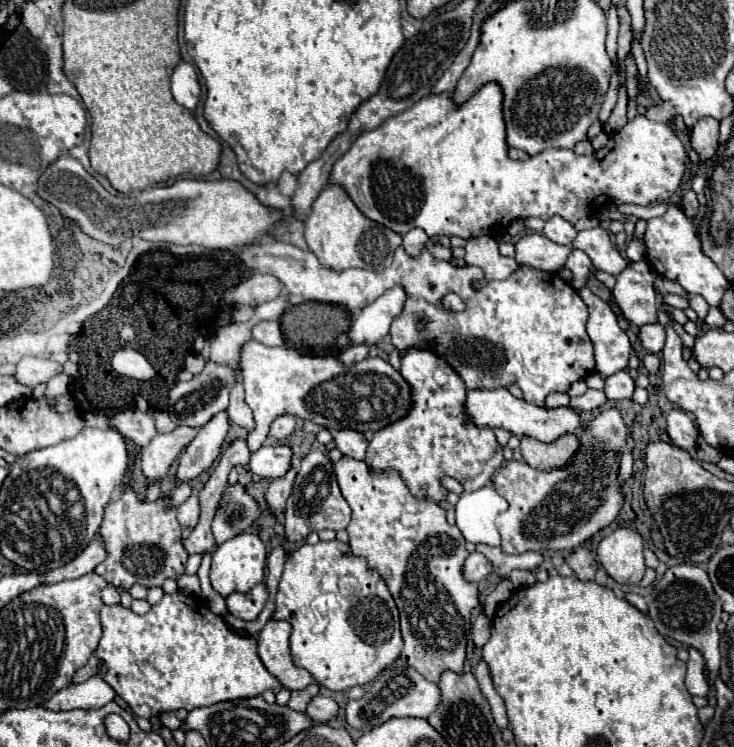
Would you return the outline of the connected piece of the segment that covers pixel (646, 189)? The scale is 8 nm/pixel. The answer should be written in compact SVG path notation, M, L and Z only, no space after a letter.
M488 83L484 87L480 87L466 103L462 105L454 105L452 99L450 99L450 93L440 93L440 95L428 95L424 97L422 101L414 103L410 109L386 119L378 129L372 129L372 131L364 131L354 143L352 147L334 163L332 167L332 173L330 173L330 183L332 185L340 185L348 197L358 197L356 203L360 205L358 209L370 217L372 221L388 227L388 229L394 229L398 235L406 235L410 229L414 227L422 227L426 231L428 237L432 235L446 235L446 237L452 237L452 235L458 235L462 239L470 239L470 237L478 237L478 235L502 235L508 225L514 221L514 219L528 219L528 217L540 217L544 221L548 221L550 217L554 215L560 215L562 219L570 221L572 225L582 219L582 217L594 217L606 203L614 203L614 205L624 205L624 203L632 203L632 205L650 205L654 201L670 201L670 197L674 195L674 191L678 189L680 181L682 181L682 175L686 171L686 149L682 145L682 141L676 137L676 133L666 125L666 123L658 123L658 121L650 121L646 119L644 115L636 115L632 121L628 121L628 125L624 125L610 141L606 147L594 151L592 155L588 157L582 157L582 155L576 155L574 151L570 149L544 149L542 153L530 157L528 161L512 161L508 157L508 147L504 147L504 141L506 141L506 131L504 131L504 119L502 119L502 91L496 83Z

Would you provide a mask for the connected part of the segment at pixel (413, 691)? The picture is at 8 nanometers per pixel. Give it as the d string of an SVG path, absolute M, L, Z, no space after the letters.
M392 665L384 669L370 689L366 689L364 697L350 699L344 707L346 723L358 731L370 731L392 717L418 717L426 719L430 713L436 711L440 703L440 689L436 683L426 681L416 669Z

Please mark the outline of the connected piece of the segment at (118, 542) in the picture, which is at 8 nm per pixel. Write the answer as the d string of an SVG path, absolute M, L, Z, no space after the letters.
M182 483L170 491L172 509L166 509L164 497L154 503L144 503L132 493L132 489L124 491L114 503L109 503L100 526L100 536L104 537L108 557L96 567L96 573L110 585L124 591L128 591L134 583L154 587L162 585L168 577L178 579L184 573L188 553L182 547L176 509L190 495L190 489L190 485Z

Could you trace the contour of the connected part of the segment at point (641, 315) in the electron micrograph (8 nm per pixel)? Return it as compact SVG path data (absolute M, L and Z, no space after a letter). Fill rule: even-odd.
M648 261L630 263L626 271L622 271L612 289L612 297L616 305L622 309L628 323L646 325L656 323L656 291L654 291L654 269Z

